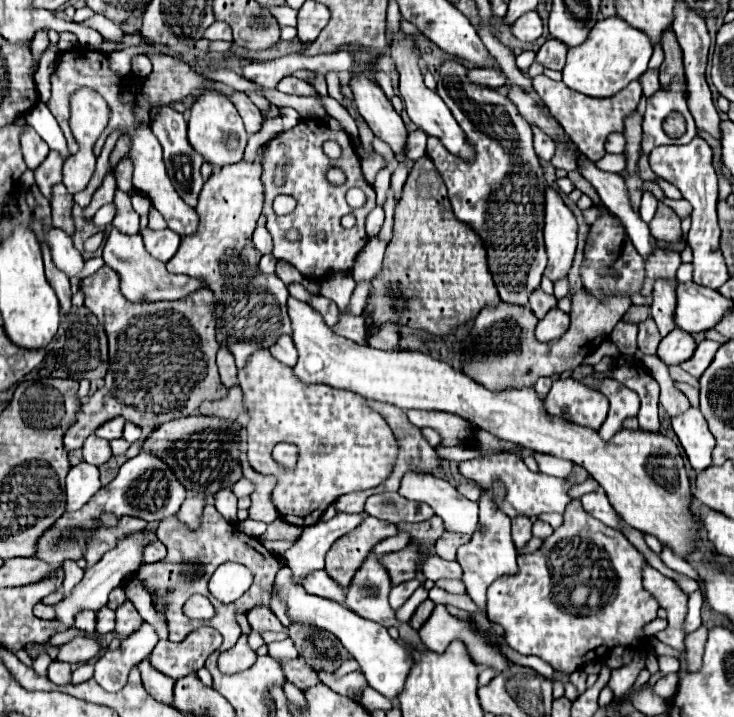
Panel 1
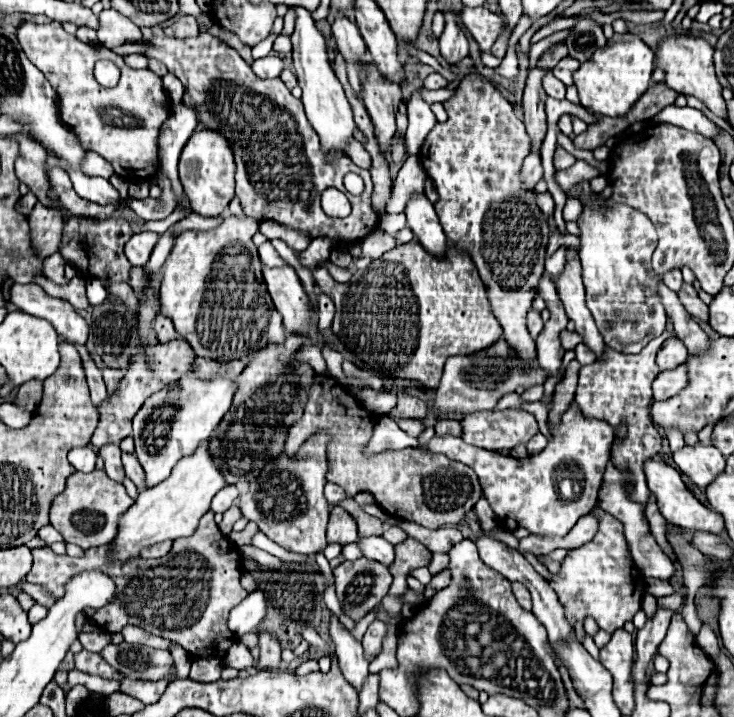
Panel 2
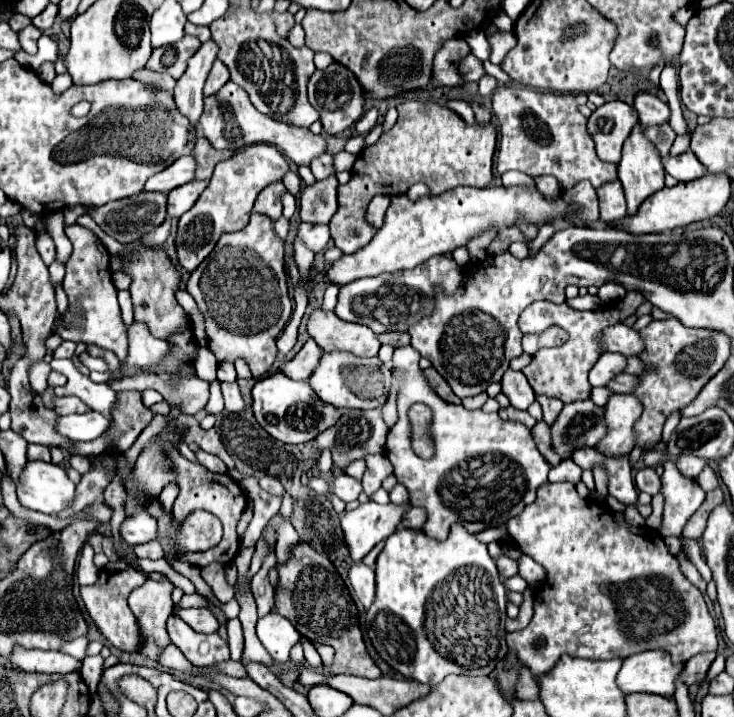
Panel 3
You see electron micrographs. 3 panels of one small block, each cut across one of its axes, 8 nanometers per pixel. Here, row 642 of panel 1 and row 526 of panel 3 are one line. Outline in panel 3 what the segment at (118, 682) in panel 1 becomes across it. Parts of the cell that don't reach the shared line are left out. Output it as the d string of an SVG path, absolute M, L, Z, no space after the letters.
M134 512L122 522L120 534L130 546L156 540L156 520L152 520L146 512Z

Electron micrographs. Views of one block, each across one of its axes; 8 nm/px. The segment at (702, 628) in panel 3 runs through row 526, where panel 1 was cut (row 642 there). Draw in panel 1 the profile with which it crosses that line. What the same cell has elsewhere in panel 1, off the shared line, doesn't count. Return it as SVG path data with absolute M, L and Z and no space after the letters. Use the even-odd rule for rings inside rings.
M574 500L564 512L562 526L558 526L554 534L544 540L542 548L532 554L518 556L518 572L492 582L488 588L488 616L506 630L506 642L516 652L538 656L554 670L574 672L578 666L602 658L614 646L634 646L638 640L642 640L638 646L648 646L642 630L648 622L656 620L658 602L642 586L644 564L648 564L646 558L622 532L604 526L600 520L582 510L580 500ZM562 540L564 564L558 562L562 556L556 552L560 550L558 546Z

